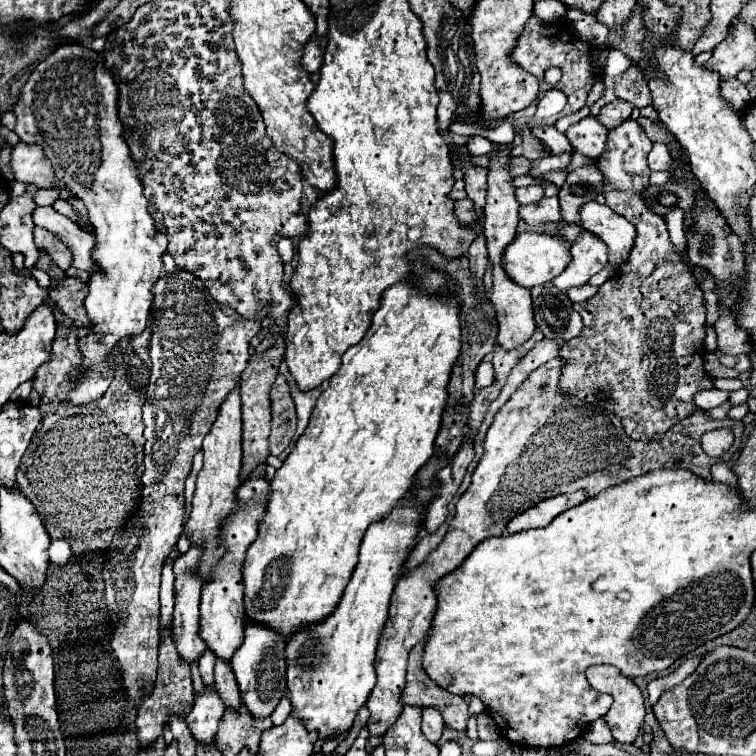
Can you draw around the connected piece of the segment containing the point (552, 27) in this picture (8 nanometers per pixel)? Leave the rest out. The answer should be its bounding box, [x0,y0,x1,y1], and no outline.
[509,14,597,114]

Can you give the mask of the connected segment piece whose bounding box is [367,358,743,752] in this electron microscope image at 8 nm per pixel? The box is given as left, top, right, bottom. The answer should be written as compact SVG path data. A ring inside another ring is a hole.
M563 358L545 362L539 366L539 370L533 370L517 392L499 408L485 436L485 454L473 472L469 488L457 502L455 518L449 524L443 542L427 556L419 570L413 568L397 582L389 606L389 620L377 646L377 684L367 700L367 708L371 712L367 744L369 752L379 744L379 736L385 734L385 730L395 722L395 718L399 718L403 710L401 690L405 686L407 654L421 638L429 634L437 608L435 584L453 572L479 542L491 536L501 536L511 518L551 496L587 490L587 496L593 498L609 486L659 468L687 468L693 474L711 480L711 466L719 460L729 460L741 448L743 424L729 418L721 422L711 420L703 410L691 414L691 418L685 418L683 422L677 422L661 440L635 442L625 434L617 414L601 410L599 406L559 390L559 376L563 368ZM713 428L731 428L735 434L733 446L721 458L707 456L699 442L701 434Z

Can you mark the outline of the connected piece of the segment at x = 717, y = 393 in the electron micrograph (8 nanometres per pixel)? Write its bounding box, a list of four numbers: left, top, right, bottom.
[695,388,729,412]

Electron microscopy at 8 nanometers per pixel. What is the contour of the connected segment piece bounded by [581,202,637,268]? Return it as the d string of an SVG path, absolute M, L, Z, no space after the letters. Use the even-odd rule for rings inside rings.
M587 202L587 206L581 208L581 226L609 246L609 262L613 268L619 268L627 262L637 236L635 226L627 222L627 218L615 214L605 204Z

